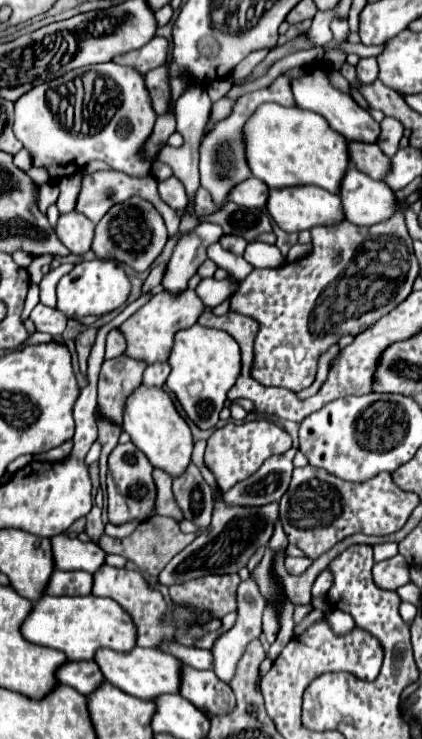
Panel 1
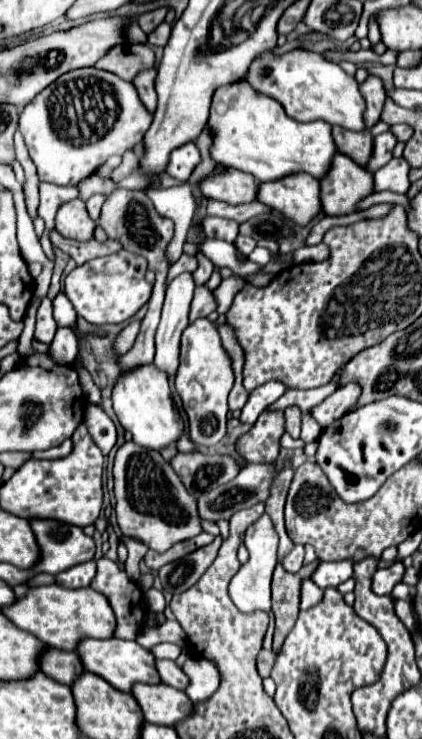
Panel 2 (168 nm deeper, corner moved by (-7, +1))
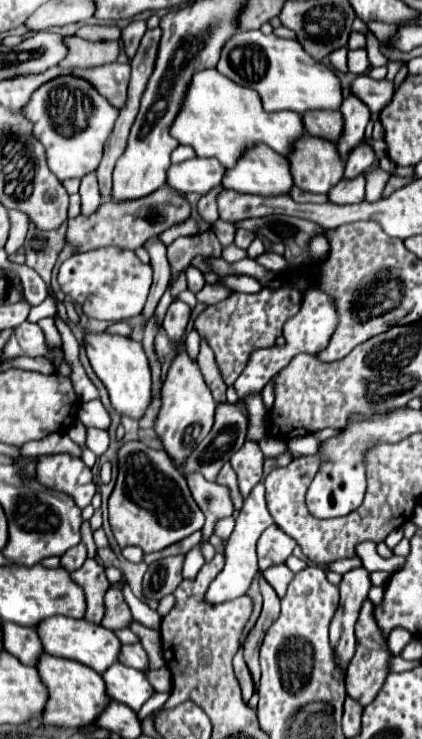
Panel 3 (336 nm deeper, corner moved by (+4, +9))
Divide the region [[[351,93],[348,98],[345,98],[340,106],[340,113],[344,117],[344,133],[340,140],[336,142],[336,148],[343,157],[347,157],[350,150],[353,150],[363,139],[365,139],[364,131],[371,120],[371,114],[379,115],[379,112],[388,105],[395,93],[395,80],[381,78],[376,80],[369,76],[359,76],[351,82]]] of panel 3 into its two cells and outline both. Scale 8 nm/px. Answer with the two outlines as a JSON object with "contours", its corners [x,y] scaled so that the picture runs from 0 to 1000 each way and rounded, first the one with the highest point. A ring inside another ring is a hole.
{"contours":[[[[851,103],[832,111],[832,127],[841,127],[858,139],[872,143],[879,154],[898,152],[919,142],[936,126],[936,108],[903,106],[891,108],[874,103]]],[[[829,126],[825,133],[813,135],[803,152],[815,158],[815,180],[796,192],[796,200],[808,211],[822,212],[829,203],[865,188],[863,177],[879,162],[879,149],[841,127]]]]}

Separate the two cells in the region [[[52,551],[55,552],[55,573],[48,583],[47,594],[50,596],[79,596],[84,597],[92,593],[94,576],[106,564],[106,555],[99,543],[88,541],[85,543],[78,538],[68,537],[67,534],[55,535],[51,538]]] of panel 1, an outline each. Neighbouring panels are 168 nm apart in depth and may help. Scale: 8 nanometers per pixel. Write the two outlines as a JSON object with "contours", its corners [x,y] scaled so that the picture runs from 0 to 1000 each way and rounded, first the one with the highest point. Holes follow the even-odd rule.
{"contours":[[[[159,723],[130,724],[121,728],[123,746],[130,747],[130,771],[197,773],[225,778],[251,763],[251,751],[235,735],[201,735]]],[[[130,771],[114,789],[111,804],[118,806],[187,806],[218,802],[223,779],[197,773]]]]}

